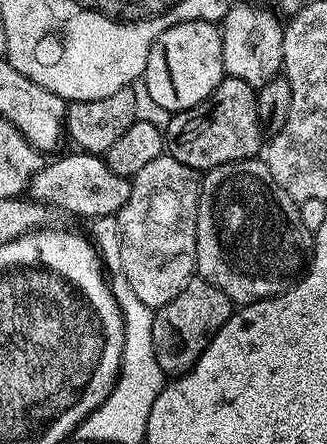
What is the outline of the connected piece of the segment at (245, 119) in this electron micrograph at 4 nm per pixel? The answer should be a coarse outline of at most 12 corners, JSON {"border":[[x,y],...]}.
{"border":[[224,76],[172,116],[170,156],[196,171],[260,156],[256,90]]}

